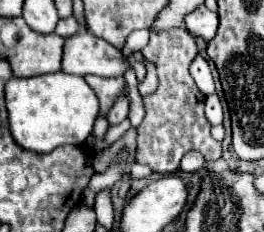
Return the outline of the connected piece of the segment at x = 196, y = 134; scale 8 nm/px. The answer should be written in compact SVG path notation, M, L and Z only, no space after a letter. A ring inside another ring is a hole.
M183 29L151 33L149 53L157 65L159 85L157 91L143 97L145 117L137 127L137 163L151 167L153 173L173 175L187 151L199 151L205 163L213 163L221 157L221 143L211 137L211 125L205 117L205 95L195 87L189 77L189 65L197 55L195 39Z

